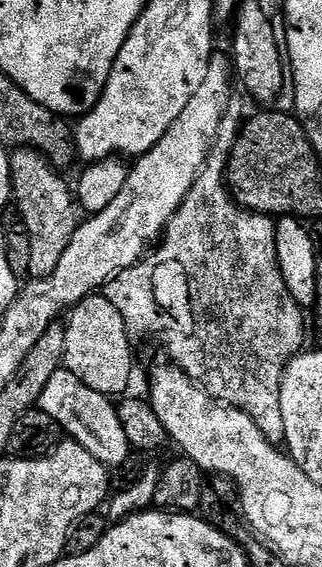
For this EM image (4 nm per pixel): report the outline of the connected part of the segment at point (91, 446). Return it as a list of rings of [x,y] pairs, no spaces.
[[[63,366],[51,376],[50,382],[46,382],[46,390],[42,390],[38,408],[43,415],[58,422],[60,431],[65,437],[79,442],[83,448],[90,450],[90,454],[94,454],[94,458],[98,458],[98,462],[108,465],[109,469],[116,470],[122,467],[127,462],[128,455],[133,455],[133,446],[126,438],[126,430],[122,428],[120,410],[114,403],[113,397],[98,394],[98,390],[90,390],[90,386],[82,382],[82,378],[74,378],[74,374]]]

